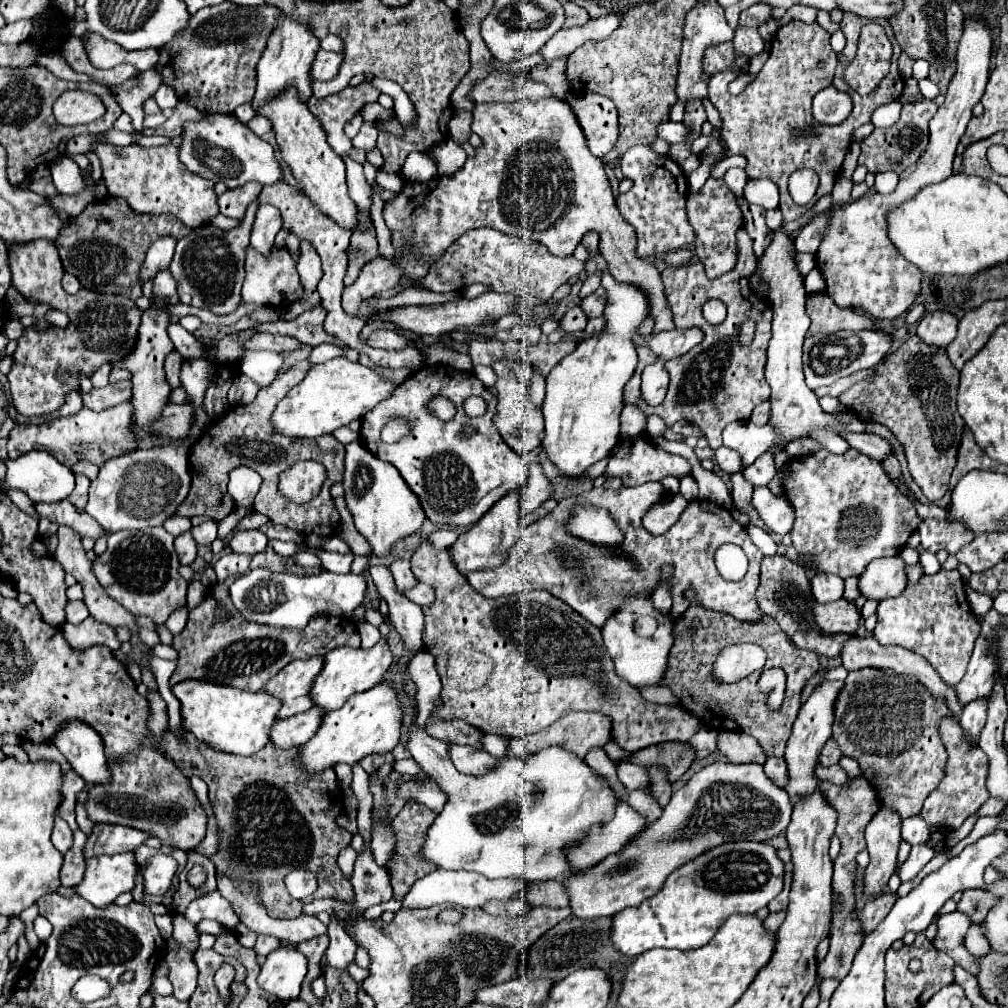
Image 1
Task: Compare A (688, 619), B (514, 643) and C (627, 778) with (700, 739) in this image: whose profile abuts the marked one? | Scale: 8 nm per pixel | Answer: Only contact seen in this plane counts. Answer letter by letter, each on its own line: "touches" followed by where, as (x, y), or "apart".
A: touches (711, 728)
B: touches (694, 733)
C: apart

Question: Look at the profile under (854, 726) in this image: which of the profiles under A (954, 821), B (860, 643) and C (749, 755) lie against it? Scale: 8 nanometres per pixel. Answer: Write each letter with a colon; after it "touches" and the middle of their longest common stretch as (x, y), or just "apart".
A: touches (944, 748)
B: touches (913, 677)
C: apart

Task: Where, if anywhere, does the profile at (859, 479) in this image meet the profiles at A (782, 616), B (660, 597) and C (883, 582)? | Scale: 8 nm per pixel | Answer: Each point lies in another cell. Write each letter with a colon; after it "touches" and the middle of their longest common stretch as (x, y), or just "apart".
A: touches (806, 567)
B: apart
C: touches (877, 558)

